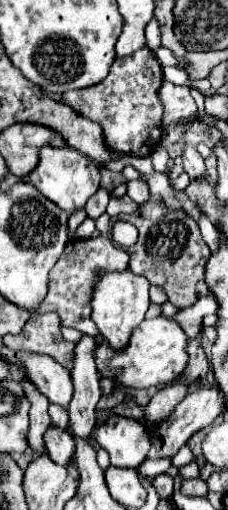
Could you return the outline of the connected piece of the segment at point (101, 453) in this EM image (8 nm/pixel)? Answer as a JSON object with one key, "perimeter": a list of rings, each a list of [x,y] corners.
{"perimeter":[[[93,436],[89,439],[89,443],[91,443],[92,446],[96,449],[97,462],[99,466],[105,471],[110,466],[108,453],[97,443]]]}

